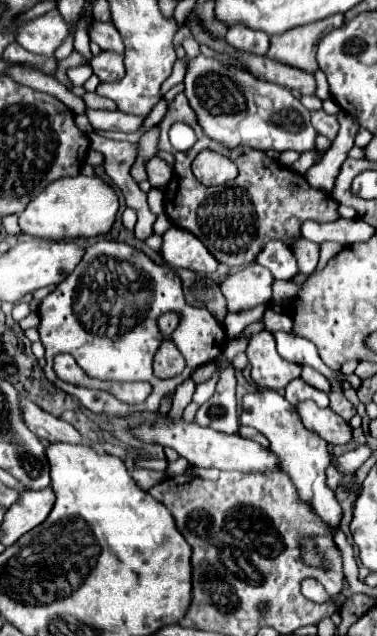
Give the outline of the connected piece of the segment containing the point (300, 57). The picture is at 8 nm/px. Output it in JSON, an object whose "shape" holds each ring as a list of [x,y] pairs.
{"shape":[[[329,16],[327,20],[319,20],[319,24],[307,24],[307,28],[295,28],[295,32],[273,36],[267,58],[315,74],[319,70],[315,58],[317,42],[329,30],[339,28],[341,24],[343,24],[343,16]]]}

